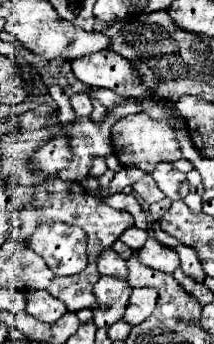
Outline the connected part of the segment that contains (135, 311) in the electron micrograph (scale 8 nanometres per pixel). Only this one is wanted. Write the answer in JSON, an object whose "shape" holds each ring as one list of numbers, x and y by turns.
{"shape":[[134,288,130,296,130,302,126,306,126,314,124,320,130,324,140,324,142,320,146,320,158,300,158,292,156,288]]}

